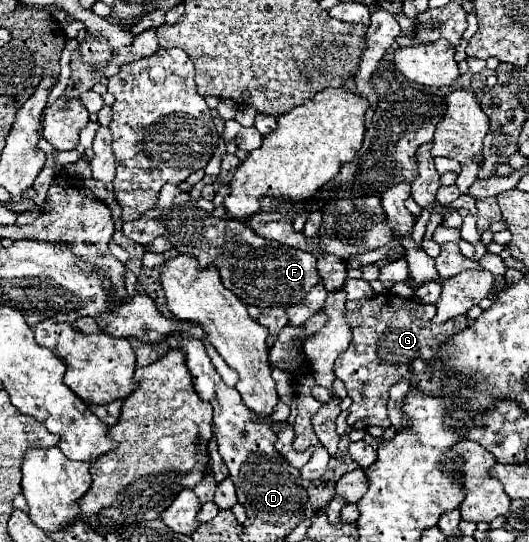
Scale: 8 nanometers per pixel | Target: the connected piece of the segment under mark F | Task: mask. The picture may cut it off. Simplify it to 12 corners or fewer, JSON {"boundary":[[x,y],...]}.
{"boundary":[[179,185],[123,223],[217,267],[245,305],[291,307],[317,257],[219,219]]}

